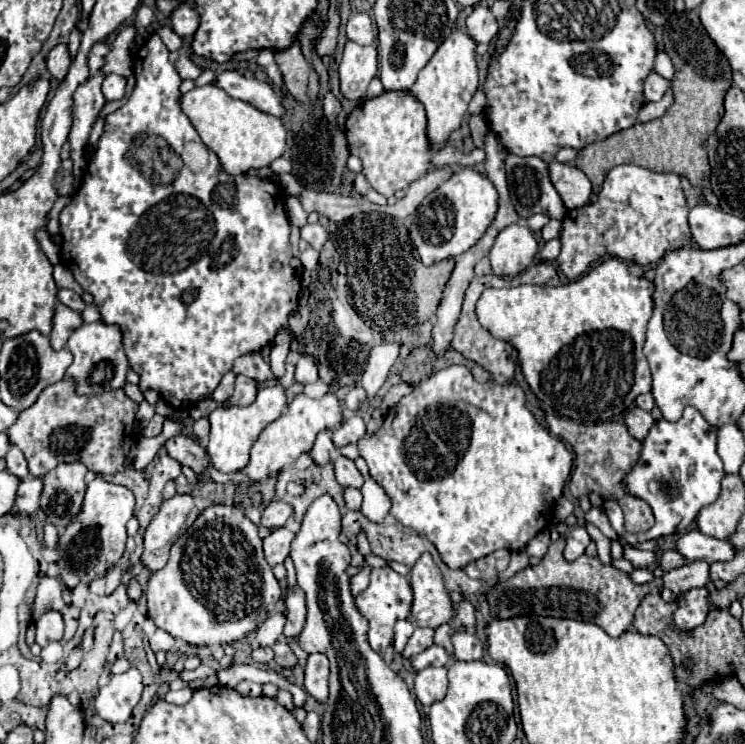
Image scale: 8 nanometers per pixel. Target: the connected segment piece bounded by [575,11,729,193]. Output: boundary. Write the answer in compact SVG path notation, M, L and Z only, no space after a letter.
M683 11L673 15L673 19L663 29L663 47L675 67L675 75L671 79L675 103L659 119L649 123L635 123L633 127L613 133L611 137L591 143L579 151L575 167L589 177L593 193L599 193L609 169L623 163L635 163L657 173L677 173L687 177L693 187L703 187L711 175L705 141L709 131L715 131L723 117L723 97L729 89L729 85L719 85L717 81L719 49L703 29L697 11Z

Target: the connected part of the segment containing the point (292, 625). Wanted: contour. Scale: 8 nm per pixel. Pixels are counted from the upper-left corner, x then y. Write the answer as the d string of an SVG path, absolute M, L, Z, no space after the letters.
M291 587L285 593L285 631L283 635L297 637L305 625L305 593L301 593L301 587Z

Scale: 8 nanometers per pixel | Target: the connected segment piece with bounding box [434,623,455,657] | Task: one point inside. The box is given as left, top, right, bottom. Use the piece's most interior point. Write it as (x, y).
(443, 634)

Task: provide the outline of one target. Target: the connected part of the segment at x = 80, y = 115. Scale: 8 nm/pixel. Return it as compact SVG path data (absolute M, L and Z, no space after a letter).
M97 71L91 75L85 83L77 87L73 93L73 121L71 121L71 133L69 133L69 143L71 143L71 159L73 159L73 175L82 178L86 168L86 161L83 157L83 149L87 145L91 127L99 115L99 111L105 105L105 97L101 93L101 81L103 73Z

